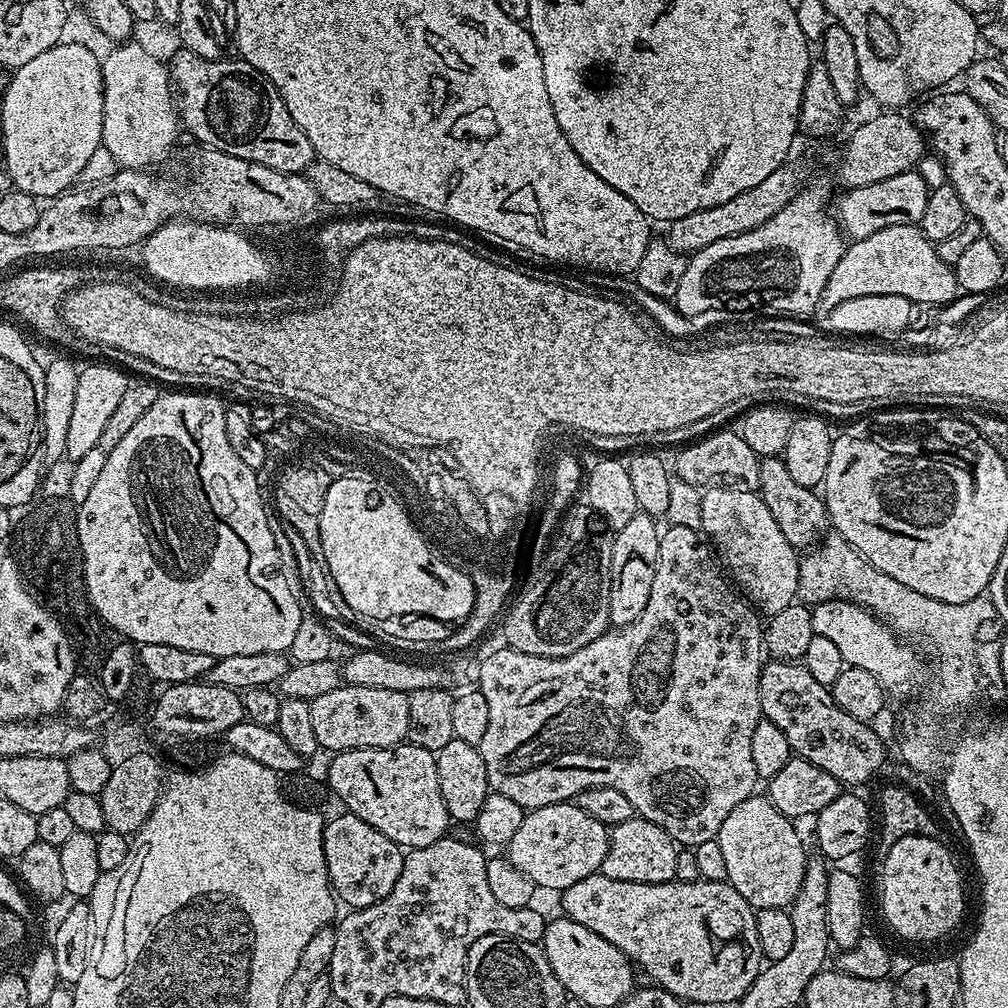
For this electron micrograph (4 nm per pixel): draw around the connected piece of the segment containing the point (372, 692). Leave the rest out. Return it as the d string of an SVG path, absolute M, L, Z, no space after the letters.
M341 683L330 694L314 698L310 702L310 714L314 738L318 738L321 749L329 748L332 754L359 748L392 748L408 740L410 702L406 692Z

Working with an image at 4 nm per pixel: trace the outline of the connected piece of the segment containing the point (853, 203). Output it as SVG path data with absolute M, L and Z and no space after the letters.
M919 171L894 174L894 178L870 182L870 186L858 186L841 191L841 196L836 200L834 219L849 241L870 238L870 234L878 234L878 230L886 230L886 226L919 225L922 213L926 210L929 191Z

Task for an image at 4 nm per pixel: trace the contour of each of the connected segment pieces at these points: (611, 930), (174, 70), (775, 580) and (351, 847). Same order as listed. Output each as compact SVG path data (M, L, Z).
M599 874L582 878L574 886L565 888L559 897L563 915L574 922L602 934L606 942L618 946L637 969L649 976L653 985L665 988L682 1002L705 1006L708 1003L735 1005L746 994L762 967L758 946L756 913L734 890L734 886L722 880L695 880L682 882L671 880L661 884L646 882L618 882Z
M177 51L178 54L170 60L170 75L178 97L180 123L185 133L189 132L197 145L222 151L234 158L246 159L250 162L261 163L272 170L287 173L307 173L317 154L310 146L310 138L302 134L302 126L290 118L290 110L286 110L286 102L278 94L276 87L261 74L254 70L246 61L239 58L198 58L193 52Z
M743 486L709 487L700 501L700 528L710 541L719 563L726 569L731 583L765 617L778 614L778 610L786 610L786 606L797 599L800 590L801 557L797 549L786 542L782 530L778 530L778 522L774 522L770 510L766 510L766 502L762 502L755 491Z
M350 811L343 815L329 819L324 825L328 882L341 905L349 904L347 907L352 910L374 906L374 902L394 890L394 882L398 882L398 874L402 874L405 853L400 845L386 838L386 834L374 830L370 822L362 822L362 818Z

